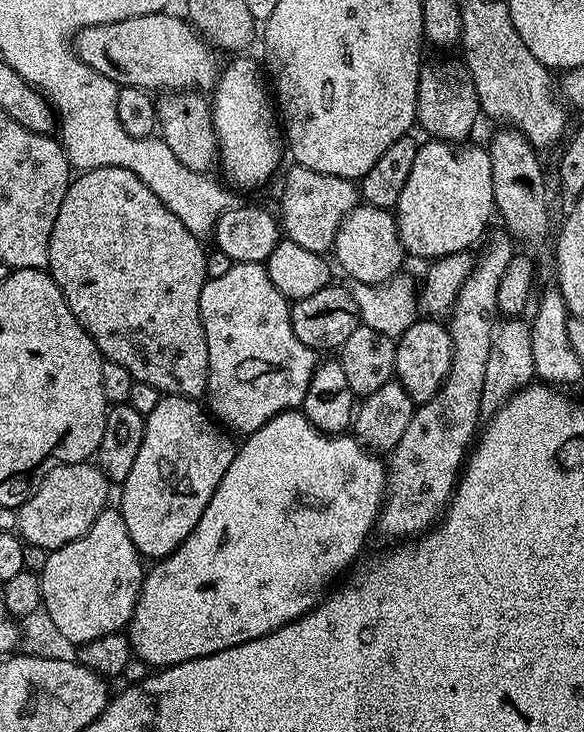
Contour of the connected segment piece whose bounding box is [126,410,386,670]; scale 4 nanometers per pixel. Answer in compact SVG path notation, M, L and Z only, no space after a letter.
M293 410L270 418L266 426L262 426L257 432L247 433L243 440L244 445L241 443L237 447L236 456L230 462L230 470L222 474L222 482L218 482L218 490L214 490L214 498L210 498L206 510L202 510L202 518L198 518L198 526L194 526L192 533L172 553L157 559L153 563L156 565L153 568L151 565L147 569L144 585L140 587L140 597L132 620L128 623L126 635L132 643L135 659L144 661L153 669L163 670L187 660L218 654L218 650L226 650L230 646L238 646L254 638L262 638L286 626L290 621L300 619L324 599L326 593L333 587L332 579L339 572L346 571L347 573L353 567L351 564L355 562L356 555L363 550L372 528L374 532L377 527L380 510L384 503L386 464L379 455L373 454L361 444L355 435L319 432L305 418L303 411Z

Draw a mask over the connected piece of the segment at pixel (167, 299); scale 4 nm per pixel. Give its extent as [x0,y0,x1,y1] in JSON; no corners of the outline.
[47,166,208,398]

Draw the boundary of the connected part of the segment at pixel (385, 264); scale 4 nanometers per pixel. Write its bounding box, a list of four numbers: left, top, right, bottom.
[332,202,406,284]

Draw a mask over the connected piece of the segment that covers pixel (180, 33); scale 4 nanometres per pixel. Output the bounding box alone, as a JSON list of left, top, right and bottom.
[74,10,218,94]

